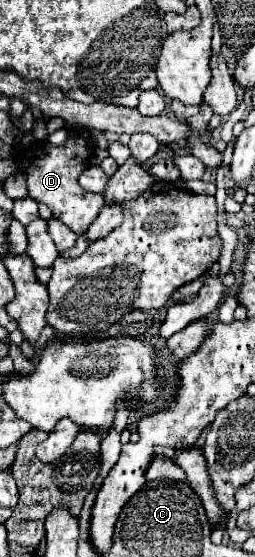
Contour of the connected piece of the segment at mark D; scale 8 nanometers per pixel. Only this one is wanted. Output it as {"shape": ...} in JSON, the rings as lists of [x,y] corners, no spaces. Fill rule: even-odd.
{"shape":[[[80,135],[68,137],[68,143],[64,147],[52,147],[50,143],[46,143],[38,155],[22,155],[22,169],[28,177],[28,195],[40,203],[46,203],[52,211],[52,217],[68,225],[76,235],[86,233],[104,207],[104,195],[88,193],[78,185],[78,175],[90,163],[90,151],[92,147],[88,139]],[[30,157],[34,159],[30,161]]]}

